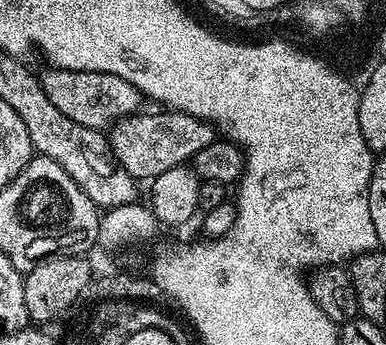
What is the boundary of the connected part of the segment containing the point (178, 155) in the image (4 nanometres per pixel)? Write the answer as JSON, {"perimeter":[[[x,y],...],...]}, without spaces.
{"perimeter":[[[141,110],[134,116],[122,118],[113,124],[107,133],[108,143],[112,146],[112,155],[116,161],[130,174],[137,182],[151,182],[158,178],[160,174],[165,174],[166,170],[174,170],[180,165],[187,165],[198,154],[198,150],[206,150],[213,140],[217,139],[218,133],[207,120],[199,120],[185,112],[175,110],[156,110],[160,112],[147,112]]]}

